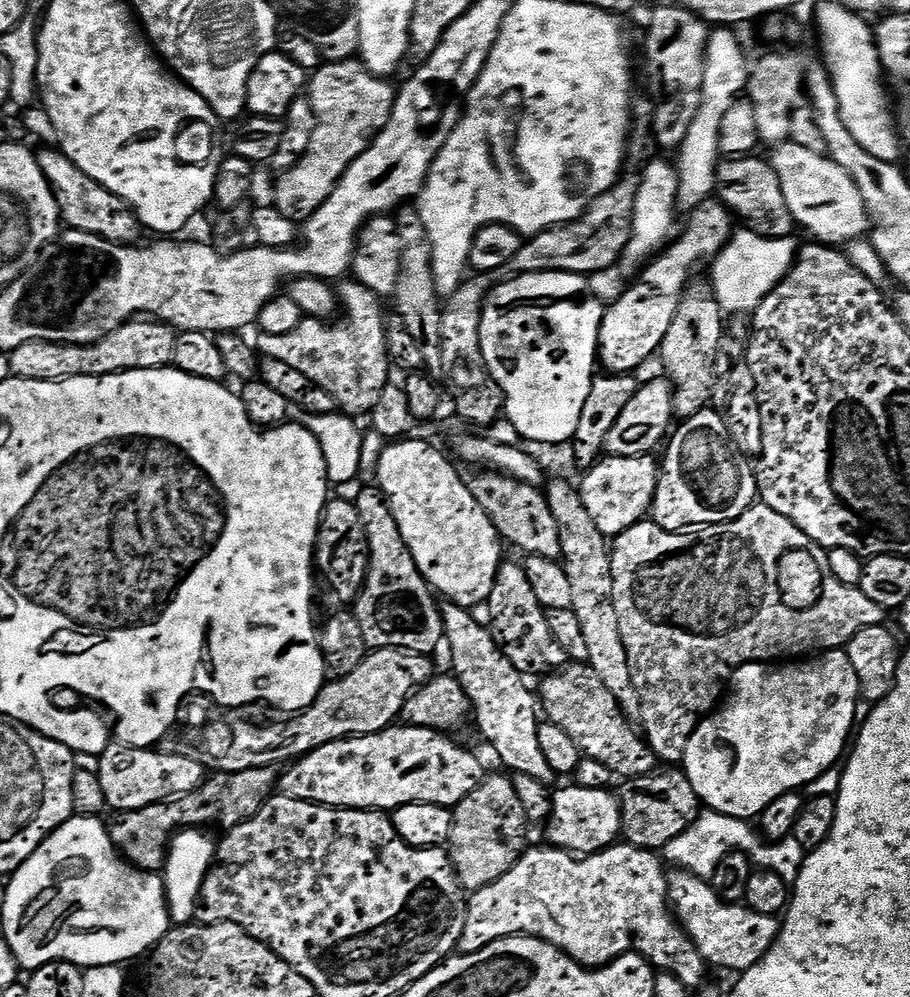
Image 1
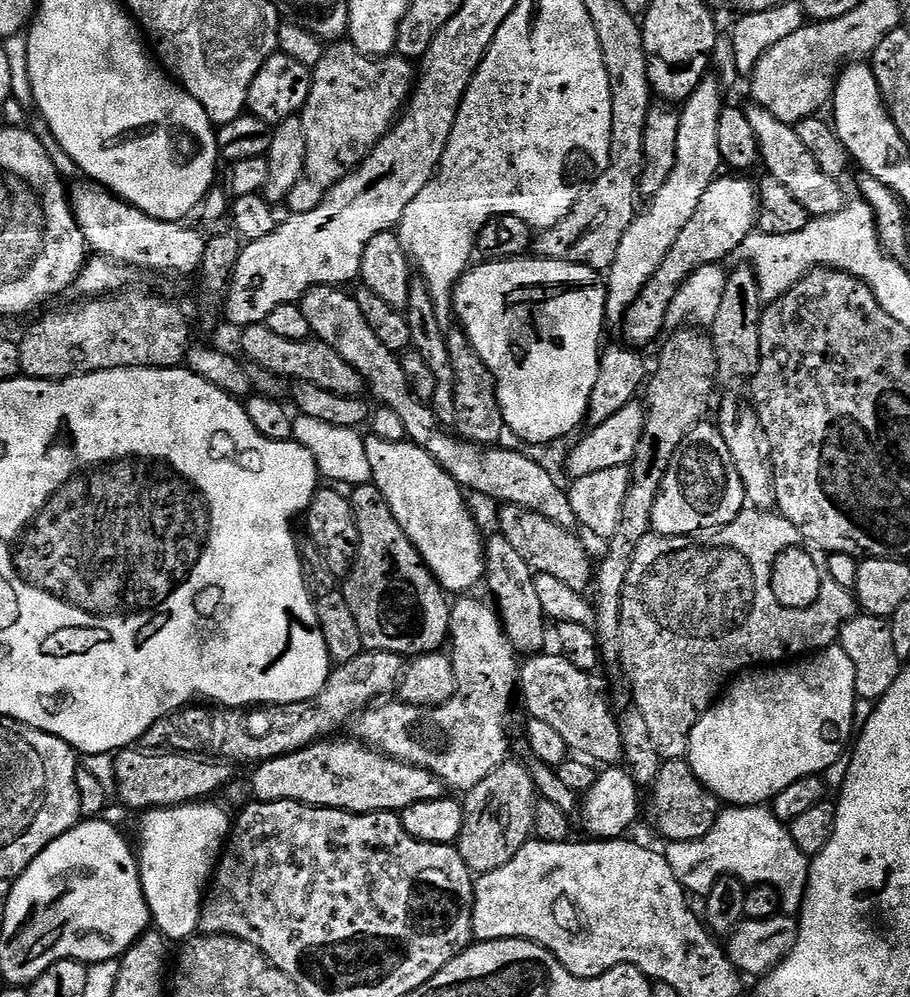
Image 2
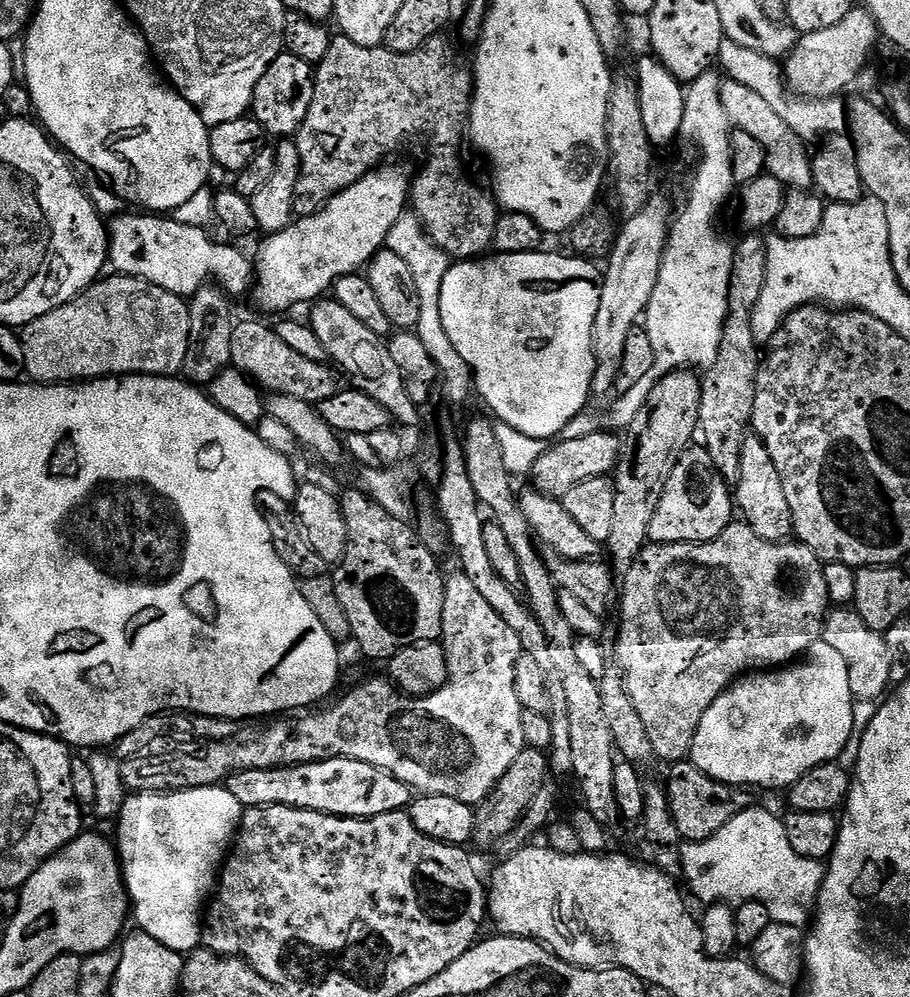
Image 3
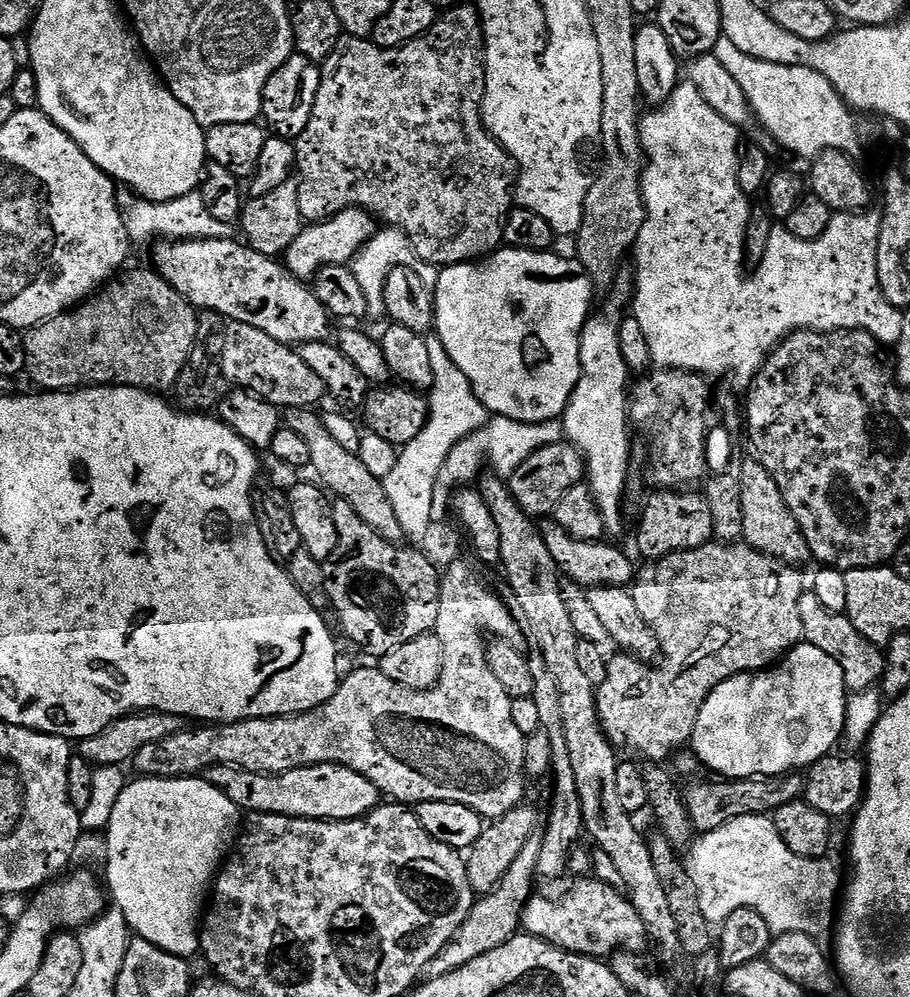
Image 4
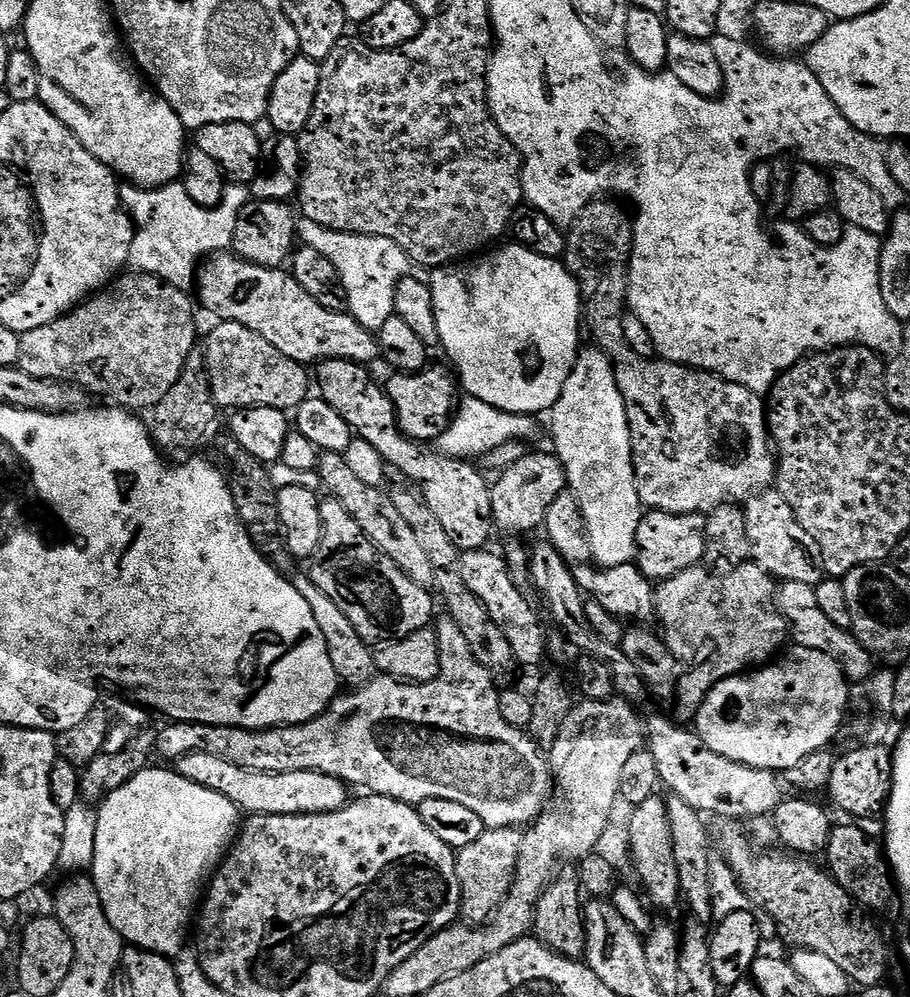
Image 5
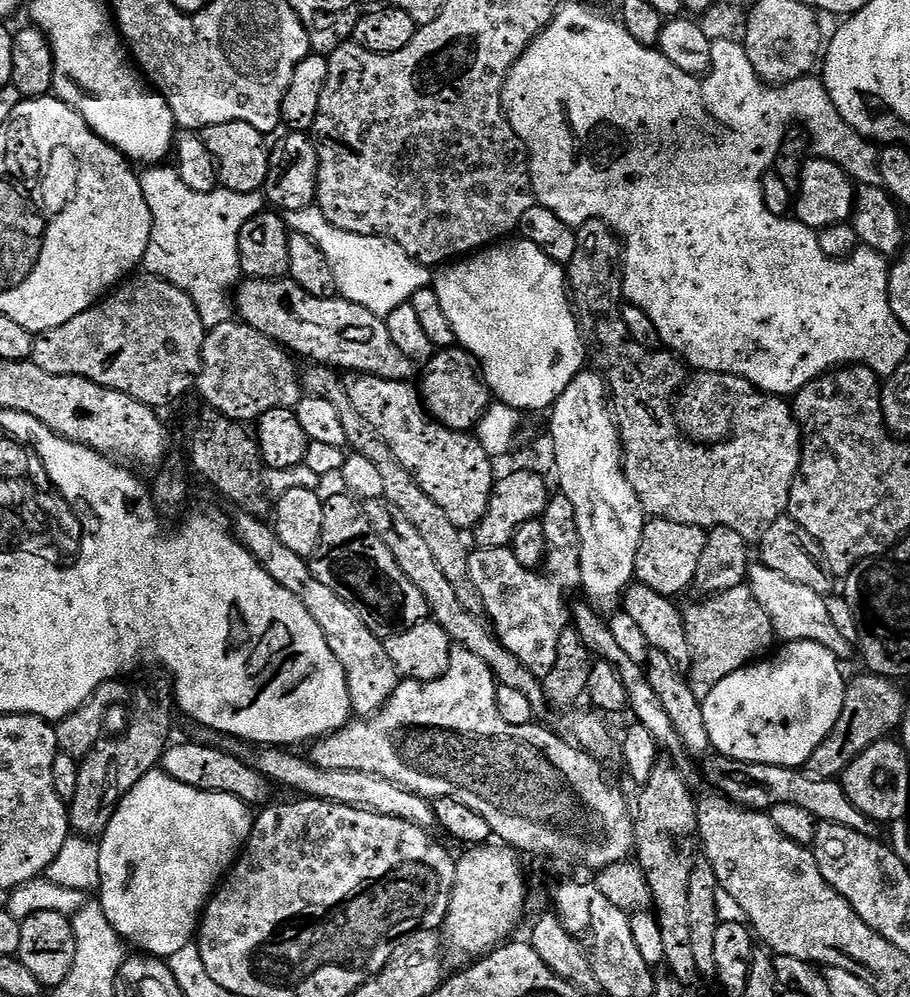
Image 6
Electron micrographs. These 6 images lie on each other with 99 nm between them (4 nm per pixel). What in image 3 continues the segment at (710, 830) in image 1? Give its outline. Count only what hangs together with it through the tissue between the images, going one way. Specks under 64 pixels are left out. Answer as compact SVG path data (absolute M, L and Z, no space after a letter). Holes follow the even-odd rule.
M753 806L730 818L730 822L726 822L726 826L718 830L718 834L705 840L685 843L680 849L680 870L682 880L688 883L687 891L689 893L692 891L704 906L723 903L739 906L745 904L747 900L760 900L768 905L775 923L803 929L813 915L826 868L819 860L801 858L794 854L794 846L790 846L790 841L786 839L783 819L764 808Z

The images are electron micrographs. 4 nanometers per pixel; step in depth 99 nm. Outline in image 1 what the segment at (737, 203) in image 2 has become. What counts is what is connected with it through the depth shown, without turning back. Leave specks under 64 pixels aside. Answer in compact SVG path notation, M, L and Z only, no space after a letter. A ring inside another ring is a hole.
M716 198L703 200L700 206L690 213L687 220L688 225L685 226L684 233L682 228L663 252L644 265L635 277L637 280L612 305L609 303L605 307L604 317L600 323L598 349L598 360L605 373L635 373L635 368L642 367L651 356L653 359L659 353L666 338L666 330L670 330L674 314L678 314L678 302L682 302L682 294L697 275L696 267L713 261L727 246L734 231L732 211Z

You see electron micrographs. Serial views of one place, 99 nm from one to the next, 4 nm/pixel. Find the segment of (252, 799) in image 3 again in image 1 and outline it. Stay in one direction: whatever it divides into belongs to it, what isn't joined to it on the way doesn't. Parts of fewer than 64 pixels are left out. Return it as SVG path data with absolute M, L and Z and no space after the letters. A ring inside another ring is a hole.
M393 726L383 728L381 732L375 732L369 736L350 736L347 740L335 740L326 746L318 746L318 750L314 750L310 754L301 756L299 760L293 760L279 773L278 788L283 795L293 796L299 800L306 802L314 802L316 804L324 804L328 808L366 808L369 810L395 810L406 806L407 804L437 804L443 808L453 809L458 802L462 802L462 798L466 798L466 794L471 794L473 790L478 790L478 786L486 775L484 764L472 752L467 752L464 748L459 748L454 741L448 740L447 735L435 732L429 728L413 728L411 726Z

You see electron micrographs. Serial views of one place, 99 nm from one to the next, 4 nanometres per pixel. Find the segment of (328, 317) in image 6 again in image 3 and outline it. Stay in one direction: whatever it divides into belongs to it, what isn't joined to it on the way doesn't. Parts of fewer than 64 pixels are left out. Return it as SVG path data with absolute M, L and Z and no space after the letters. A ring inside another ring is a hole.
M164 214L128 215L115 215L107 225L108 258L119 275L145 280L185 298L191 298L209 282L215 282L232 298L253 291L253 261L228 244L215 244L203 227L184 225Z

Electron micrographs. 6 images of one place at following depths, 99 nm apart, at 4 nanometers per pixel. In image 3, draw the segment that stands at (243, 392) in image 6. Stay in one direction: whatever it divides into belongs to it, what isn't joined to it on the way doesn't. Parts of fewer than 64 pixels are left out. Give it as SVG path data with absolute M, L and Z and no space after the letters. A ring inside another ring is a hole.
M241 319L235 325L232 364L268 394L290 394L290 398L302 398L302 402L318 406L322 401L329 400L338 390L335 376L337 373L327 363L302 358L302 354L290 350L290 346L286 346L286 342L278 338L275 327L267 328L256 320Z

